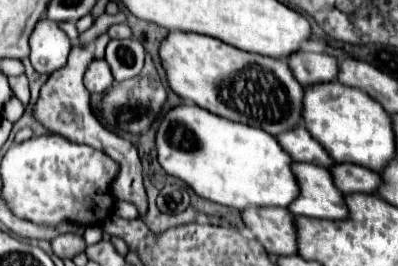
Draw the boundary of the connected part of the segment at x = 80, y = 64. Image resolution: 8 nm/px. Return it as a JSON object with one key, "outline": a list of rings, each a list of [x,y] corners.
{"outline":[[[74,45],[72,51],[70,51],[70,57],[68,57],[68,63],[50,75],[50,79],[44,83],[42,91],[40,91],[40,99],[34,107],[34,117],[46,125],[52,133],[58,133],[70,141],[78,141],[78,143],[86,143],[94,149],[100,149],[104,151],[108,157],[112,157],[118,165],[120,165],[120,171],[118,175],[114,177],[114,181],[110,183],[110,191],[112,195],[116,195],[118,199],[124,199],[124,201],[130,201],[138,207],[140,215],[146,213],[146,193],[144,193],[144,187],[142,187],[142,163],[140,163],[140,157],[138,157],[138,151],[136,147],[122,139],[120,135],[116,135],[114,131],[106,129],[100,119],[92,113],[92,107],[90,107],[90,93],[86,91],[84,83],[82,83],[82,77],[84,77],[84,71],[88,69],[88,63],[94,59],[94,55],[90,51],[86,51],[84,45]]]}

